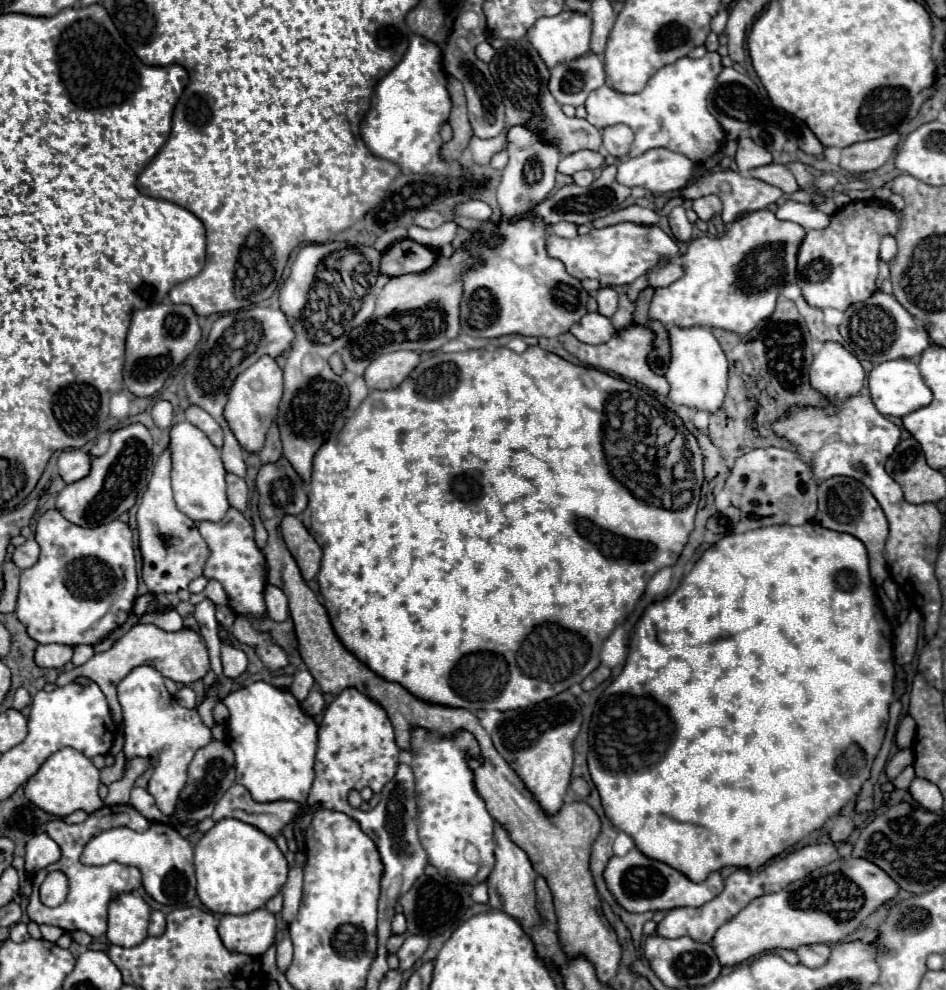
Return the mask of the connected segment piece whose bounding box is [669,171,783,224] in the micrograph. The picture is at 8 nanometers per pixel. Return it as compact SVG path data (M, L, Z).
M719 171L719 173L709 173L705 177L701 177L697 183L693 183L691 187L683 189L683 191L671 191L669 193L671 197L685 197L685 199L699 199L699 197L705 197L705 195L717 195L721 201L723 201L723 210L721 211L721 218L725 224L733 223L739 215L743 213L751 213L751 211L759 211L759 209L765 209L767 205L775 203L781 199L783 191L779 187L773 187L769 183L763 183L759 179L753 179L753 177L745 177L737 171Z

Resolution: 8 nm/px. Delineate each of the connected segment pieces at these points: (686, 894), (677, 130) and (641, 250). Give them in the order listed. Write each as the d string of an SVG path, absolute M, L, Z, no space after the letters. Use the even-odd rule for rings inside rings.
M631 849L625 857L611 857L605 869L605 881L617 901L631 913L661 911L675 907L699 907L717 897L725 885L719 871L711 873L703 883L693 883L689 877L685 877L671 865L645 857L639 849Z
M707 51L701 59L681 57L681 61L661 67L647 81L641 93L625 95L603 85L585 101L587 121L599 129L615 123L629 125L635 133L629 157L639 157L649 149L665 147L689 157L693 163L703 163L715 151L719 151L725 141L725 131L707 109L707 95L713 89L721 69L723 65L719 53Z
M617 223L603 229L591 229L587 235L577 235L573 239L563 239L551 235L547 241L547 251L551 257L563 261L567 273L577 279L597 279L603 287L629 285L637 277L655 269L661 261L671 261L679 255L677 241L671 239L657 225L637 225L637 223Z

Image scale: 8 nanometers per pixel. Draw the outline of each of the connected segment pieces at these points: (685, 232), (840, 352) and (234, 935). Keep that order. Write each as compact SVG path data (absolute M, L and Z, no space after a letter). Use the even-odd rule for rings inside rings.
M683 207L671 209L671 213L667 215L667 219L669 219L669 225L671 225L673 235L675 235L679 241L689 241L689 239L691 239L691 229L693 229L693 225L689 223Z
M825 341L811 363L811 385L827 399L857 395L865 383L859 359L837 341Z
M255 909L247 915L223 915L219 935L229 951L261 957L273 943L277 933L275 915L267 909Z

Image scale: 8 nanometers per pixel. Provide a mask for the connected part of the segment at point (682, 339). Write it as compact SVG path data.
M669 327L671 339L671 363L665 373L671 389L667 399L675 405L685 405L693 411L707 411L715 413L723 407L723 397L727 393L727 357L721 351L717 339L713 337L711 329L707 327Z

